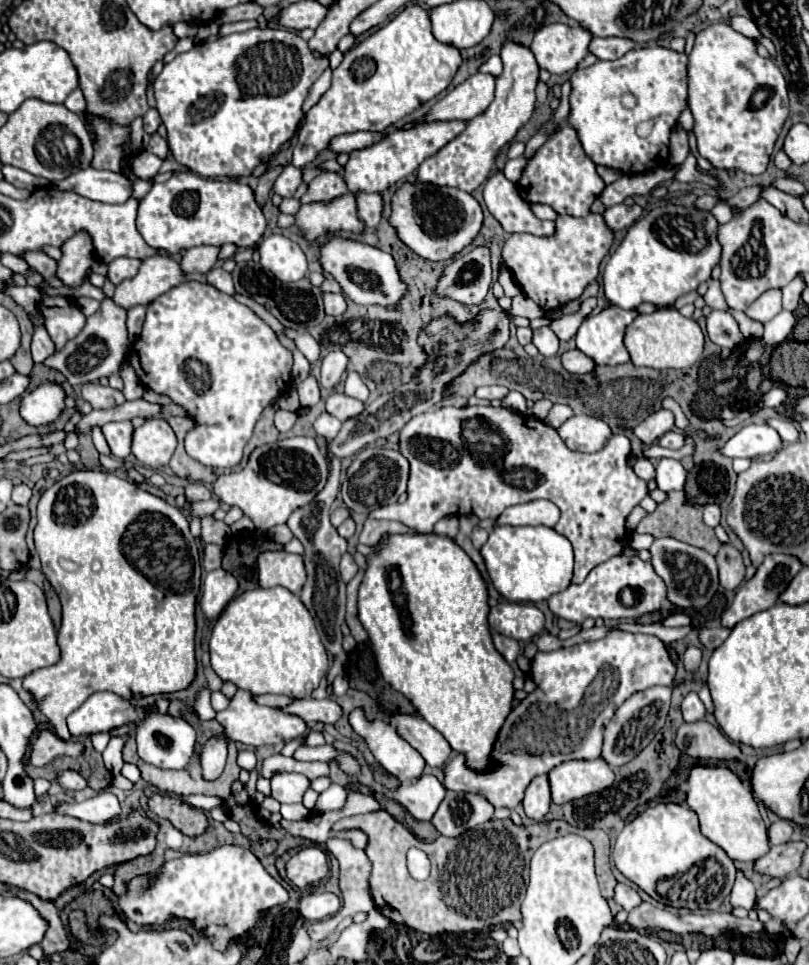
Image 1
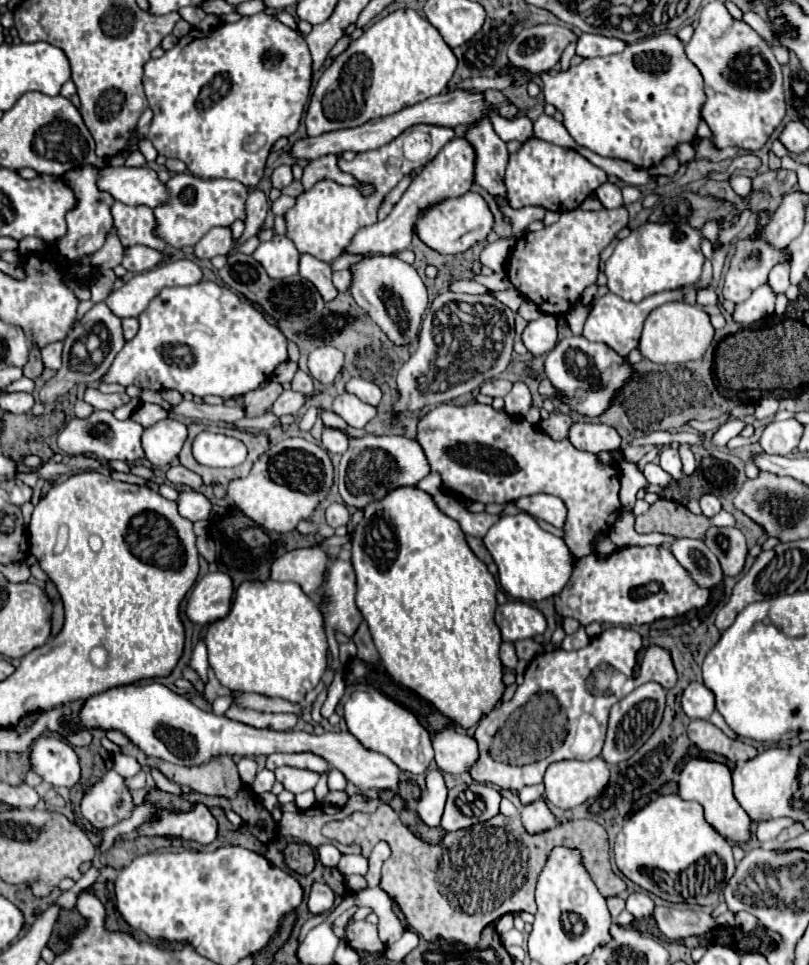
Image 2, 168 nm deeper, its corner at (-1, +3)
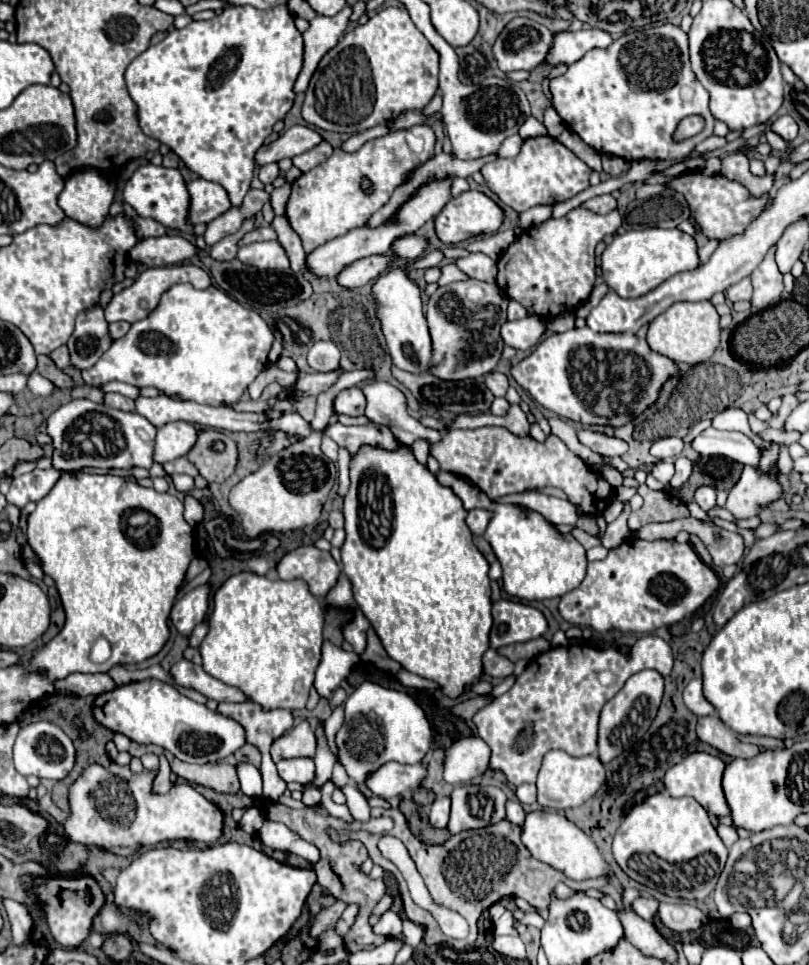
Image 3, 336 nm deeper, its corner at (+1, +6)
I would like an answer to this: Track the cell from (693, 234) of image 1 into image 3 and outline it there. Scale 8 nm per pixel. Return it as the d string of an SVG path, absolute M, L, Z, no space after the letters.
M630 230L624 234L616 234L602 252L602 278L618 296L638 298L660 286L670 276L684 270L694 270L698 264L700 260L696 252L696 242L682 230Z

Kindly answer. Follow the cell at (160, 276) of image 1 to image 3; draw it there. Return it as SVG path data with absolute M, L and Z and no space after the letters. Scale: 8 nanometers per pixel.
M174 264L174 266L160 266L160 268L146 268L144 272L140 272L140 276L134 280L132 286L124 288L122 292L114 294L112 300L106 304L104 312L106 312L106 320L108 322L118 322L118 320L126 320L126 322L136 322L146 318L156 306L158 300L162 296L164 290L168 290L174 284L182 284L188 282L194 288L208 288L210 286L210 276L206 274L206 270L202 270L200 266L194 264Z

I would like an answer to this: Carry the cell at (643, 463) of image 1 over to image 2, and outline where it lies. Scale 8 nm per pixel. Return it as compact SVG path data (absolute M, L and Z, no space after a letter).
M648 463L644 467L644 477L648 479L648 483L660 485L660 487L666 487L672 481L672 477L668 477L668 473L664 473L664 469L660 469L660 465L656 463Z

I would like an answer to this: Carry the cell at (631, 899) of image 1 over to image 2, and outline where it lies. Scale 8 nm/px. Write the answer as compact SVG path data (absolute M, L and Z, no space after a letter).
M632 893L626 901L626 909L636 917L636 919L648 919L654 909L654 901L644 895L644 893Z

